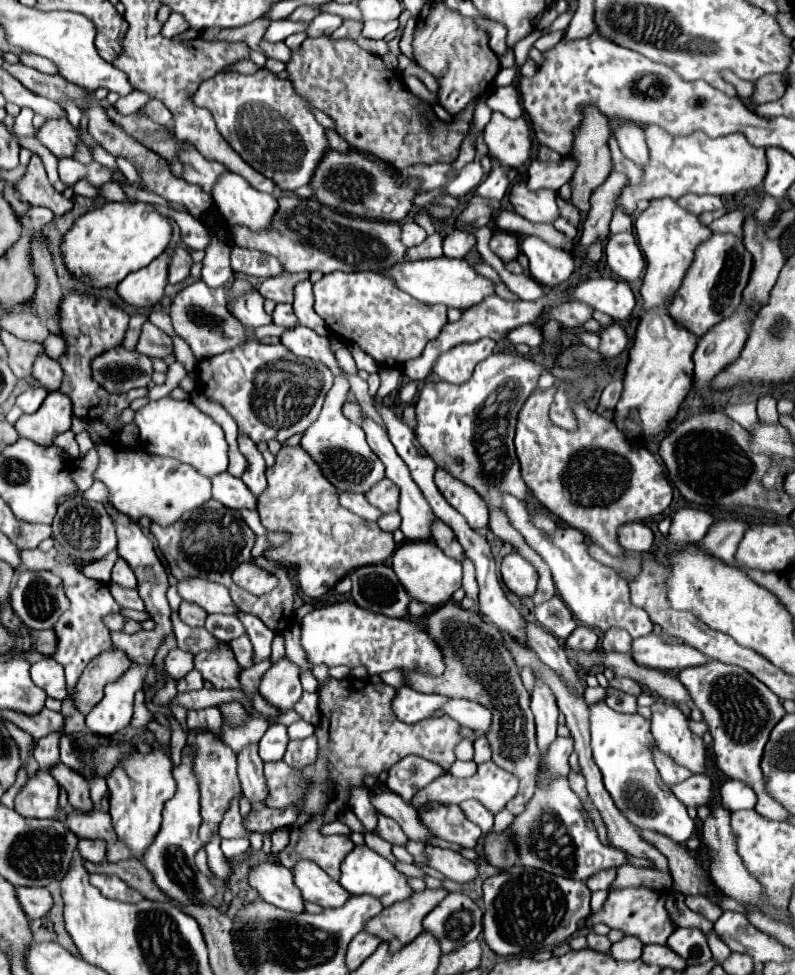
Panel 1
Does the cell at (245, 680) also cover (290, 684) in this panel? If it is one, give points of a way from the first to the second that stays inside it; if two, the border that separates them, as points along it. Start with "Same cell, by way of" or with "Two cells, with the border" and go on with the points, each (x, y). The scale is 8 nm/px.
Two cells, with the border (259, 691), (260, 679), (262, 679), (262, 675), (264, 675), (264, 673), (266, 673), (266, 671), (268, 671), (270, 667), (272, 667), (272, 663)

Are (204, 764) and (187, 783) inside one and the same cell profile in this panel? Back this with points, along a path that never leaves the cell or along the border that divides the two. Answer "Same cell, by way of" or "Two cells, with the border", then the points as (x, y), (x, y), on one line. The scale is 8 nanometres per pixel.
Two cells, with the border (187, 744), (195, 747), (194, 769), (201, 793), (199, 800), (201, 805), (201, 825), (198, 837), (205, 846)

